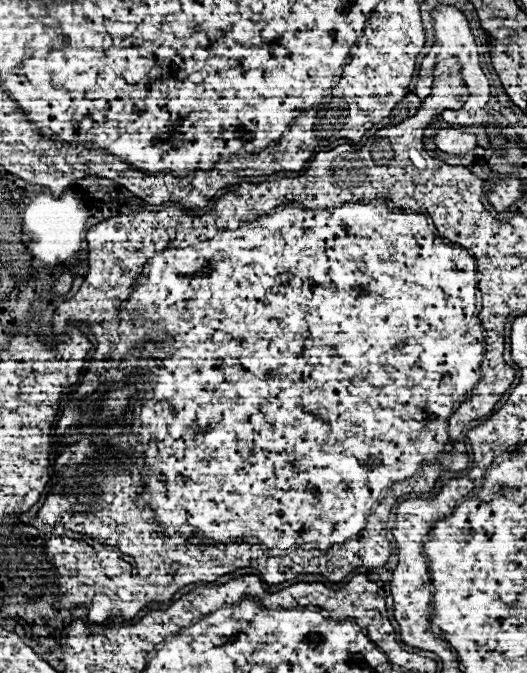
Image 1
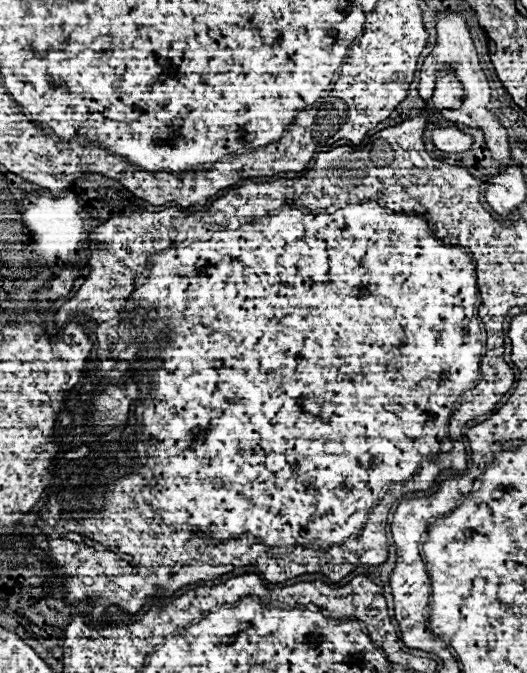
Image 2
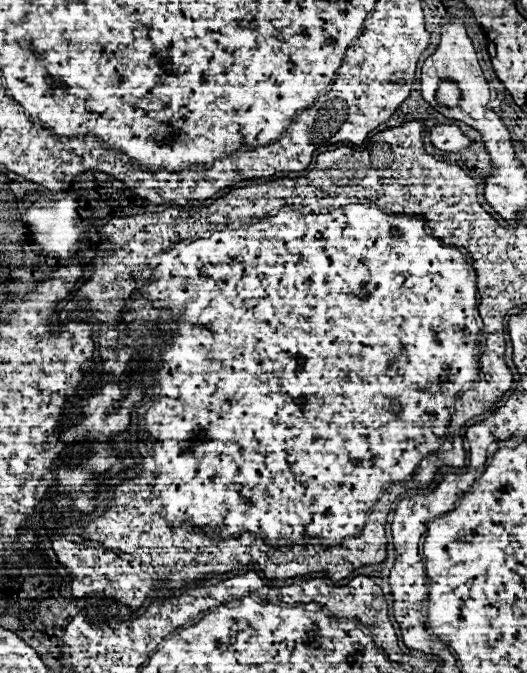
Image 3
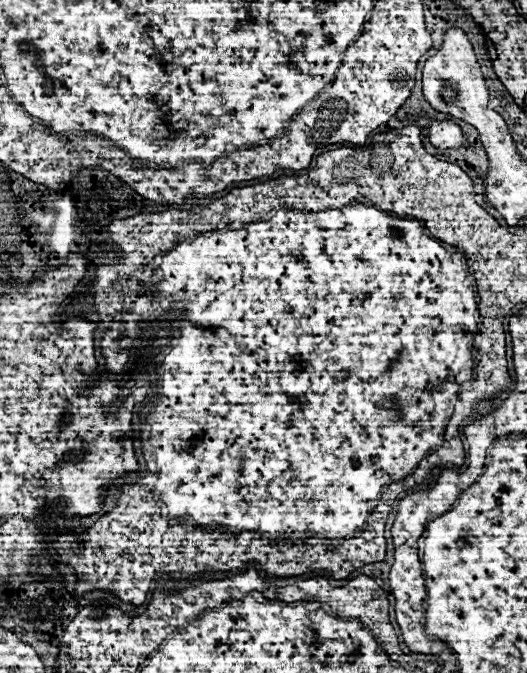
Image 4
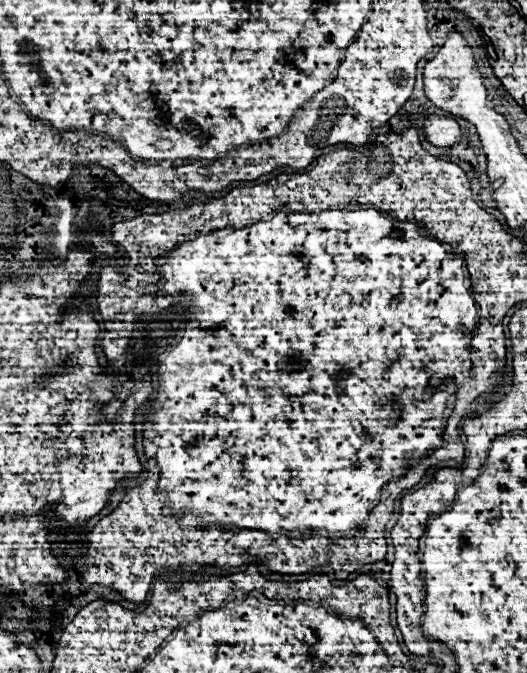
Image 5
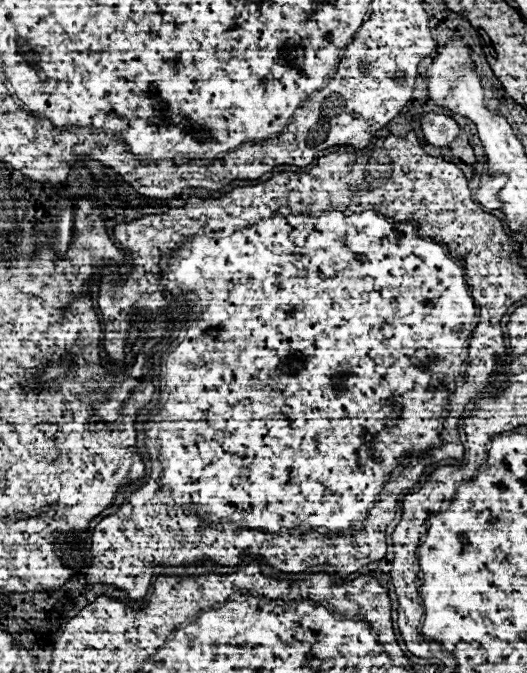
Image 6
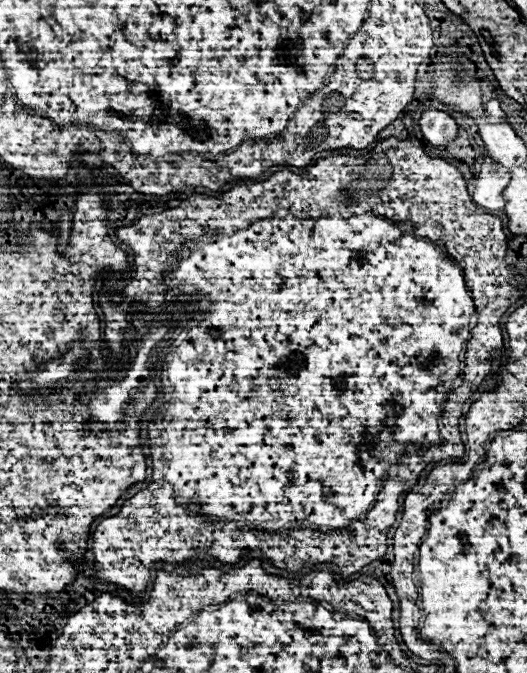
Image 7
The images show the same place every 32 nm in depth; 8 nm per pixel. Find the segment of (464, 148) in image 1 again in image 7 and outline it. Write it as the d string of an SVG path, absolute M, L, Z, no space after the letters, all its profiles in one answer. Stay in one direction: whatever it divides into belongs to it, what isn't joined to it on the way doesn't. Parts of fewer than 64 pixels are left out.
M436 108L424 110L418 124L420 124L424 138L432 146L444 146L444 144L452 142L458 134L458 126L456 126L454 118L442 110L436 110Z

